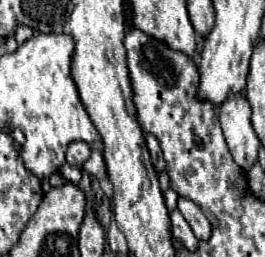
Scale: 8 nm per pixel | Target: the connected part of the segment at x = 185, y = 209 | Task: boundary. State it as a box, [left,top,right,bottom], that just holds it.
[177,197,211,241]

